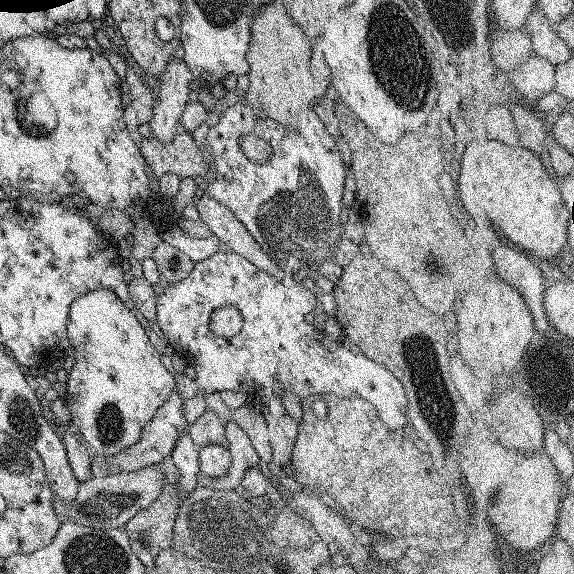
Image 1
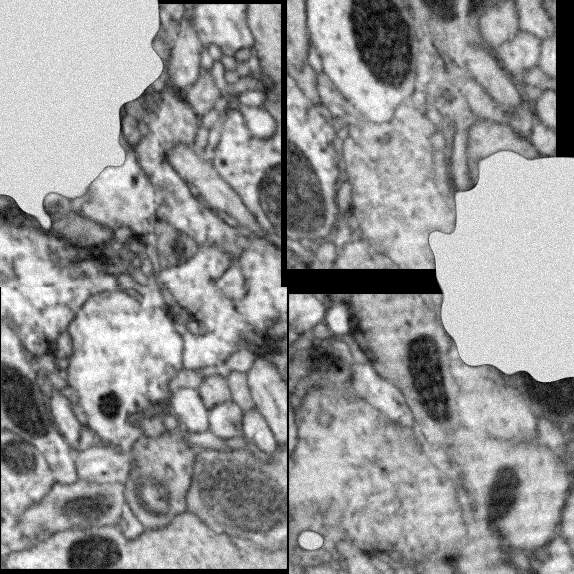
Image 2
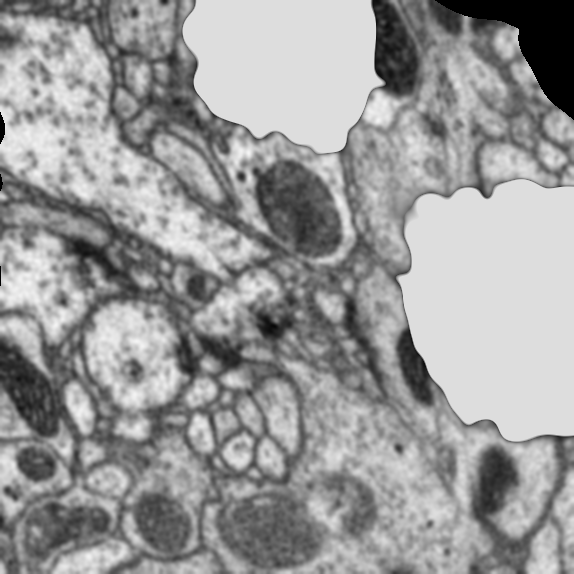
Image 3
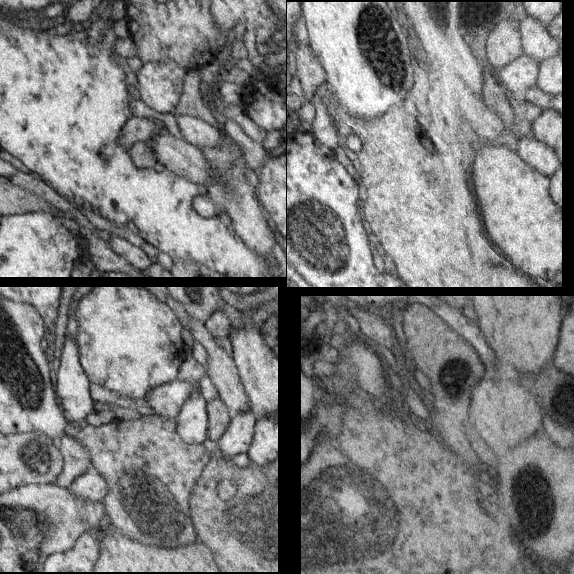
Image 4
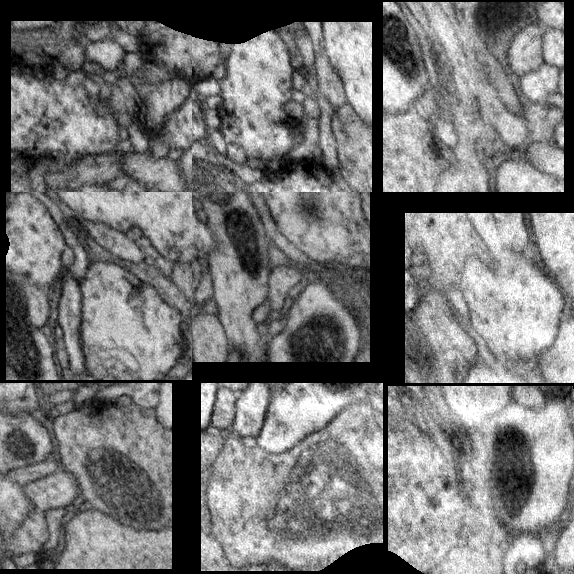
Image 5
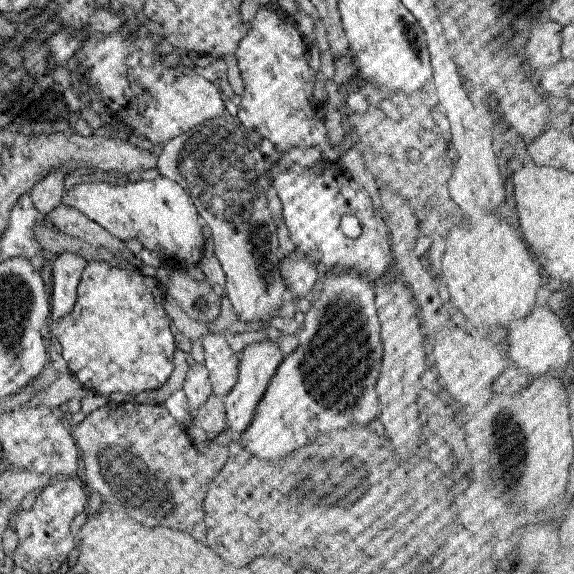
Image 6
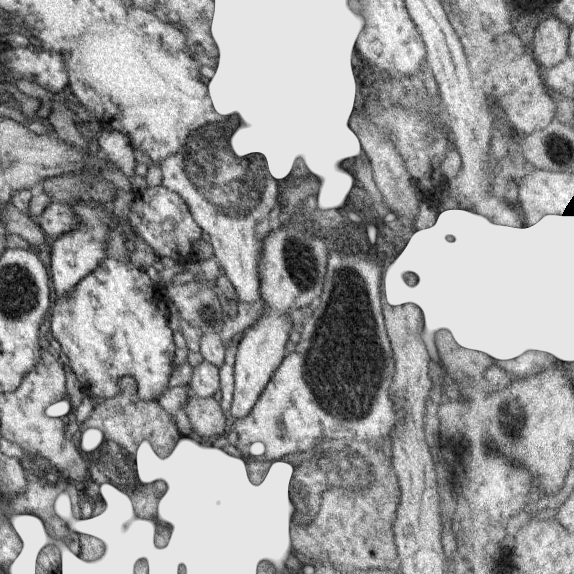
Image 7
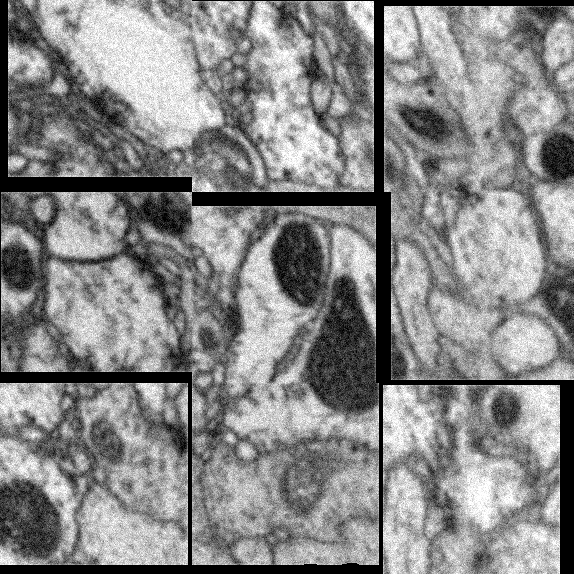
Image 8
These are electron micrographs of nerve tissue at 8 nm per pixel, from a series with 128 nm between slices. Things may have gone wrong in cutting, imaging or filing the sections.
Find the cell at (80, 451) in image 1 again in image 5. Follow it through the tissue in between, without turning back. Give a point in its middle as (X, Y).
(70, 318)

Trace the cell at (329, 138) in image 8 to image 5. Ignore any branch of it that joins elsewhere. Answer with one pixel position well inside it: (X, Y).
(259, 80)

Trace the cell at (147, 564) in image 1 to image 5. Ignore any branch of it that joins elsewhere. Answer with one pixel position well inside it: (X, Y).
(127, 465)

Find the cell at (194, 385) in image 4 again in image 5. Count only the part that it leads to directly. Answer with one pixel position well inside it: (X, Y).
(144, 392)

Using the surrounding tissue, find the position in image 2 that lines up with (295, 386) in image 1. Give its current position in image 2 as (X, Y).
(295, 393)

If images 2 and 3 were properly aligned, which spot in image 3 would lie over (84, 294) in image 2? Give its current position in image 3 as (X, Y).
(97, 298)

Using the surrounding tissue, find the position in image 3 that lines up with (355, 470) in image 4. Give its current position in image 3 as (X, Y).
(341, 466)

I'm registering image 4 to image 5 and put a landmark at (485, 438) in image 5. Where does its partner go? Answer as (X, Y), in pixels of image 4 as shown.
(506, 453)

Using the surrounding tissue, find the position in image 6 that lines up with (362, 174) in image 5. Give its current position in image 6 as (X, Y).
(373, 153)

